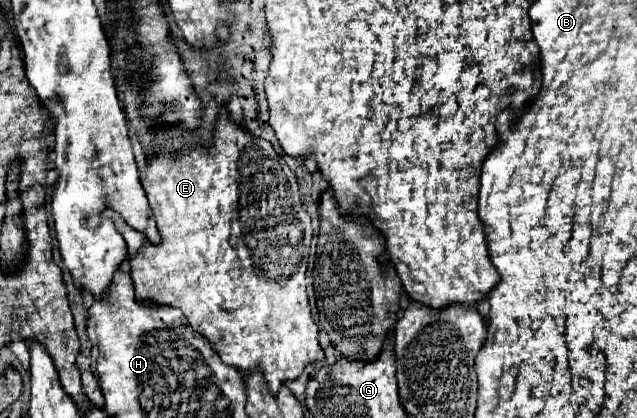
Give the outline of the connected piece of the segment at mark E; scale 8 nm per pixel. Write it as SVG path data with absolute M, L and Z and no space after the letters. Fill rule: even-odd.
M221 108L217 130L215 130L215 142L209 148L195 148L195 150L189 150L189 152L185 152L181 156L169 154L169 152L157 154L157 158L153 162L147 162L147 166L141 170L141 180L143 180L143 188L145 188L147 198L149 198L149 206L151 206L151 210L155 214L157 228L161 232L161 244L159 246L149 244L149 240L141 232L133 230L117 212L105 210L105 214L113 220L115 228L121 232L121 236L127 242L131 278L133 278L137 300L151 302L155 306L177 306L187 316L189 326L193 330L197 330L199 334L203 334L211 342L211 346L215 346L213 350L217 350L217 354L221 356L221 360L225 364L235 366L235 368L245 370L245 372L261 370L263 376L265 376L265 384L267 384L267 388L269 388L269 392L273 396L279 394L279 388L285 382L297 380L307 364L317 362L317 360L325 360L325 354L323 354L323 350L319 346L319 340L317 340L319 328L311 318L311 308L309 308L309 300L307 300L307 292L305 292L305 272L307 272L307 262L309 262L309 246L311 246L311 238L313 238L311 218L303 210L303 202L301 202L301 196L299 196L299 186L297 186L297 180L295 180L291 168L271 148L269 142L259 140L253 134L249 134L247 130L239 128L235 122L229 120L229 114L223 112L223 108Z

